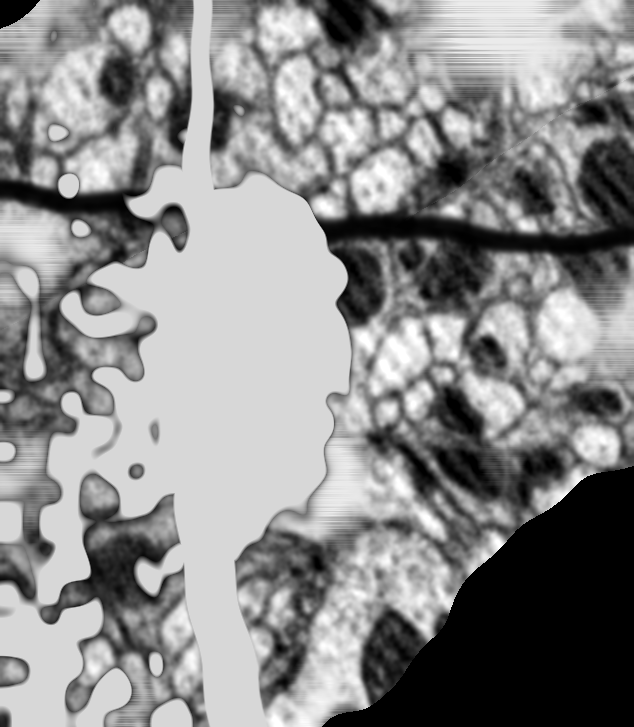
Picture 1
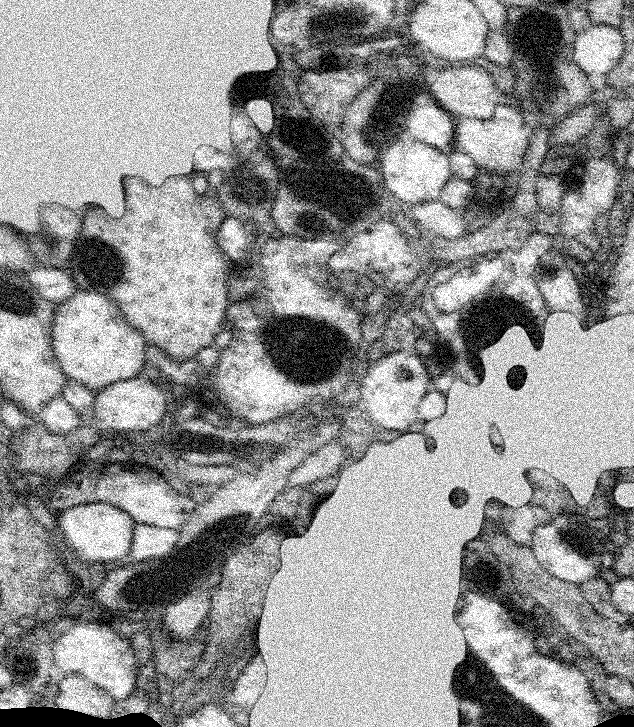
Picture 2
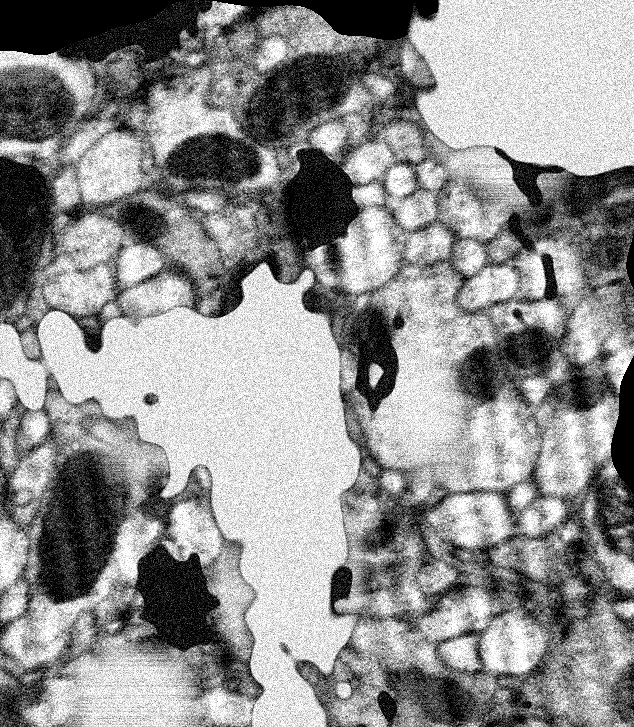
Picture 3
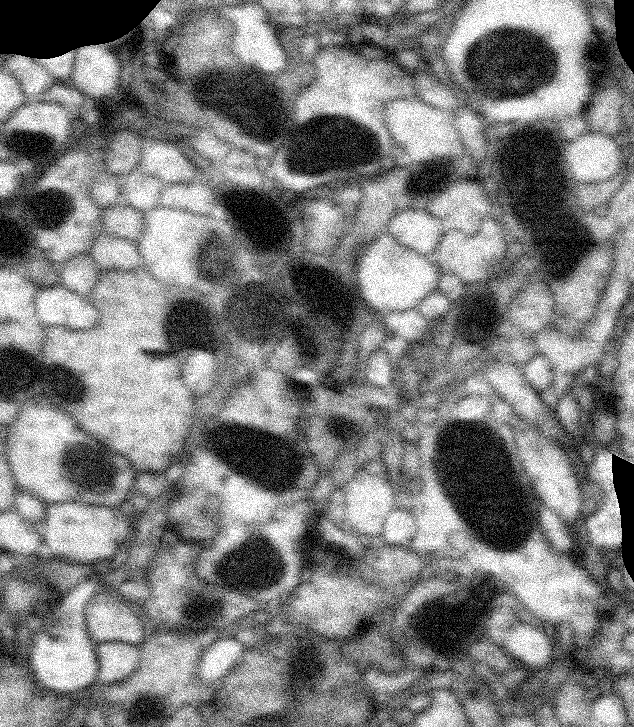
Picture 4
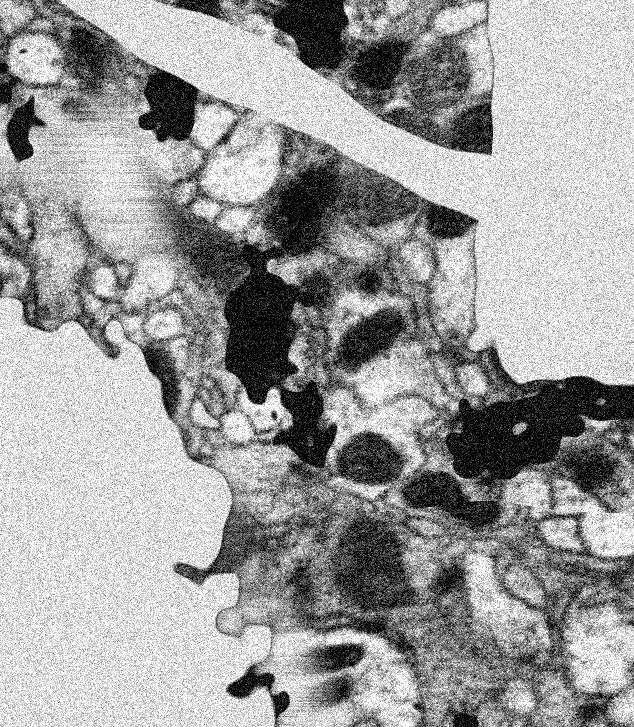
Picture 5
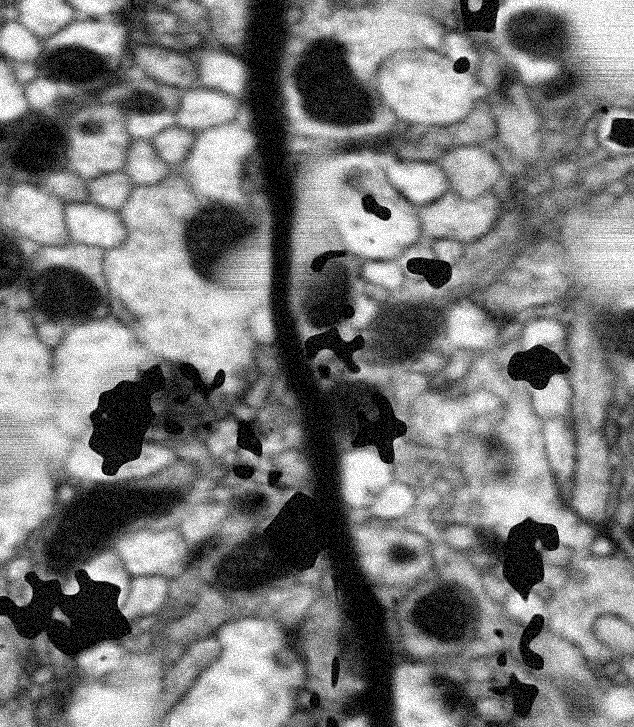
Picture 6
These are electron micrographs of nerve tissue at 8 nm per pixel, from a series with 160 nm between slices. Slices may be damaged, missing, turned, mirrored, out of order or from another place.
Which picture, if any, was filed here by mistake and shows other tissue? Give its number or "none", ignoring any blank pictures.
none

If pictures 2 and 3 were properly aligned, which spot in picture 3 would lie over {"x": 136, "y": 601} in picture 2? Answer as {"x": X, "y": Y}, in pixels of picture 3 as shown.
{"x": 476, "y": 713}

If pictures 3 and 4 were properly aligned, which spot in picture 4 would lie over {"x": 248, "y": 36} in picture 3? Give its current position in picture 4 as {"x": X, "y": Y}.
{"x": 273, "y": 27}

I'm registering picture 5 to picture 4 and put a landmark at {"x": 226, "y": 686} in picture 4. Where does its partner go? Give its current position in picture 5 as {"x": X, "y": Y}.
{"x": 452, "y": 561}

